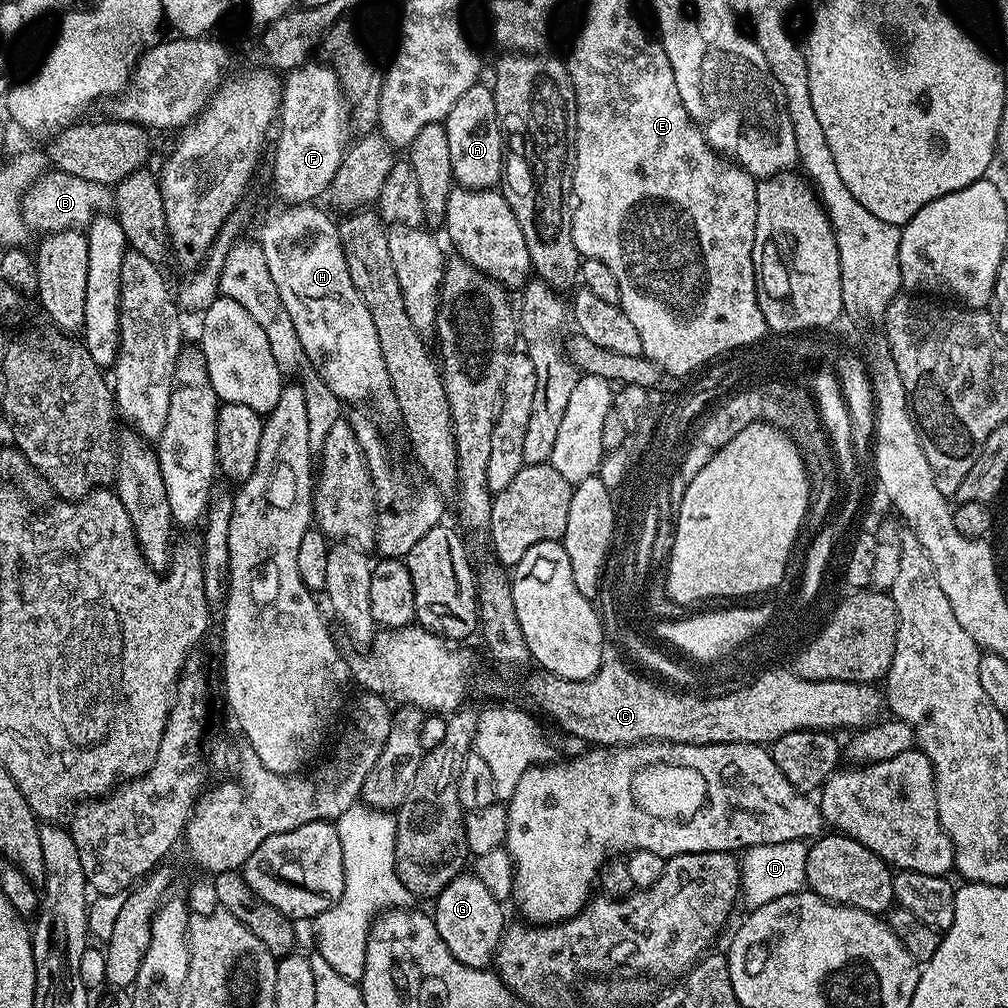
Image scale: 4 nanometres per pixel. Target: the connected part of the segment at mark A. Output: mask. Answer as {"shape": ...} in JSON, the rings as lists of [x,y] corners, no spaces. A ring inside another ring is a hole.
{"shape":[[[477,82],[454,102],[454,110],[443,121],[446,139],[450,145],[450,170],[452,179],[461,188],[487,192],[501,183],[504,175],[506,136],[501,131],[498,110],[491,87]]]}

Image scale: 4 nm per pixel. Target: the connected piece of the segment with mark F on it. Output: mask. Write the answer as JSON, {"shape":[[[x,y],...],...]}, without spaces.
{"shape":[[[320,62],[317,68],[309,68],[304,64],[304,72],[292,70],[296,76],[289,72],[283,77],[284,84],[282,80],[278,113],[280,137],[276,140],[276,161],[272,164],[272,188],[284,199],[285,205],[307,204],[315,201],[315,196],[323,197],[332,185],[334,174],[338,174],[338,166],[350,144],[350,108],[345,96],[336,96],[336,85],[342,81],[336,75],[335,67]]]}

